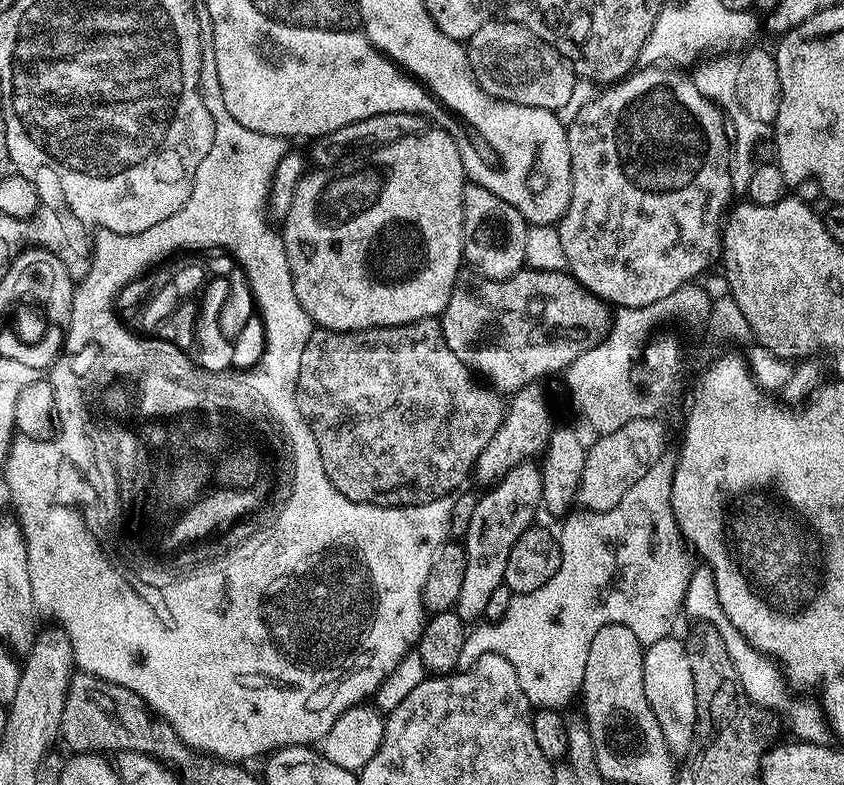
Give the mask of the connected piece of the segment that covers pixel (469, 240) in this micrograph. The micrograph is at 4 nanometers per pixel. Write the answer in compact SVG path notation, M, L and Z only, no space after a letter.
M465 183L462 194L464 203L464 258L473 264L479 275L489 280L504 280L525 267L526 234L529 223L510 202L490 194L486 186Z

